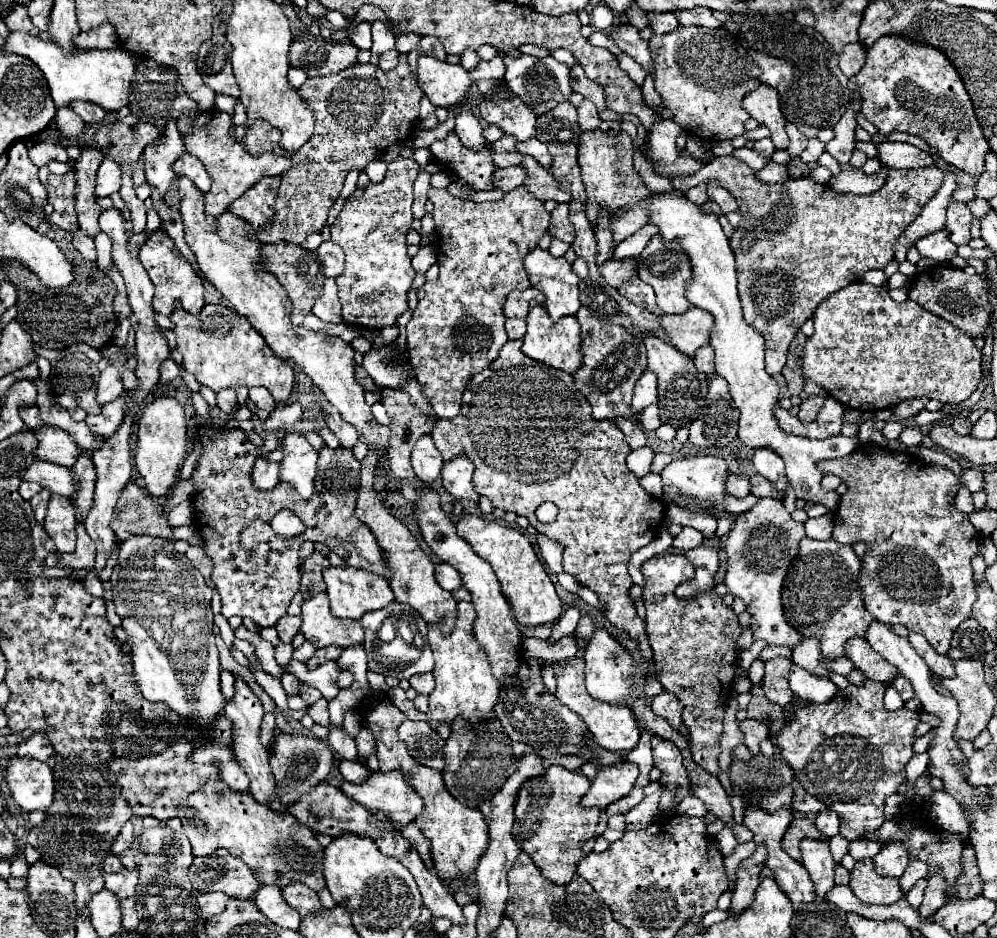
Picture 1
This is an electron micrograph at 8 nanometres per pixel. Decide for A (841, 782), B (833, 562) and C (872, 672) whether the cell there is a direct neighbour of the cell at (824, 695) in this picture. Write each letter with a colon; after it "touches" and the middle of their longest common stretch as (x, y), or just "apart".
A: touches (821, 702)
B: apart
C: apart

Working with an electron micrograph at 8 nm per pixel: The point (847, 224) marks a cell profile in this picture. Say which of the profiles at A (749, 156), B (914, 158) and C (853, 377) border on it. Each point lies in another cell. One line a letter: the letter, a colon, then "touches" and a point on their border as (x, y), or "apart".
A: touches (743, 162)
B: touches (910, 168)
C: touches (834, 292)

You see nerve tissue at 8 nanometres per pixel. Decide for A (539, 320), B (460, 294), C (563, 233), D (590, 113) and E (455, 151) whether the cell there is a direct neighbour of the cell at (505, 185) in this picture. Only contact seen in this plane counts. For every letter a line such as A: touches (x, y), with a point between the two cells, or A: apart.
A: apart
B: touches (513, 188)
C: apart
D: apart
E: touches (491, 178)

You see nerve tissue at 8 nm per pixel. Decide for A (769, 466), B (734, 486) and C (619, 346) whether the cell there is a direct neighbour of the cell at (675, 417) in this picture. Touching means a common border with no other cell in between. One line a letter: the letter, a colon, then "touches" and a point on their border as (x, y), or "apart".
A: apart
B: apart
C: touches (646, 353)

